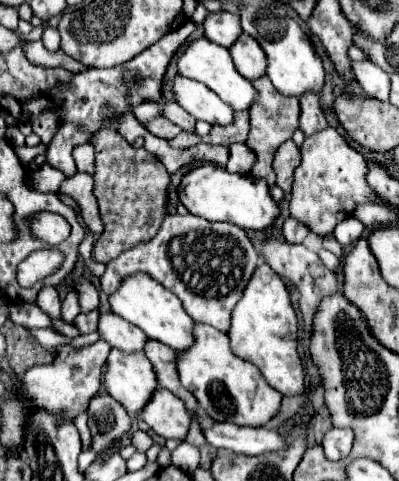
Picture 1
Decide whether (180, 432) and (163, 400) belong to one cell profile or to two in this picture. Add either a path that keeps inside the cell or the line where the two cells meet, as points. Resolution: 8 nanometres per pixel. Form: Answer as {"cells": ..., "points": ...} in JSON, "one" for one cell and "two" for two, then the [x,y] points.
{"cells":"one","points":[[165,416]]}

